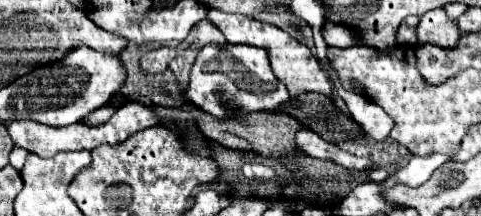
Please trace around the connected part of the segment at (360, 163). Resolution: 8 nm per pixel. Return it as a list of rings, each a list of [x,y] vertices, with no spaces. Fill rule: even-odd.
[[[301,127],[295,135],[295,141],[297,141],[297,147],[307,153],[309,157],[317,157],[317,159],[329,159],[333,163],[339,163],[347,169],[371,169],[373,167],[373,161],[367,159],[367,157],[355,157],[347,151],[343,151],[341,147],[333,145],[333,143],[327,143],[323,141],[315,131],[311,131],[309,127]]]

